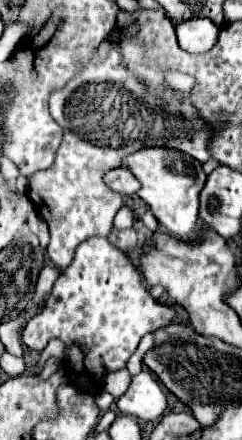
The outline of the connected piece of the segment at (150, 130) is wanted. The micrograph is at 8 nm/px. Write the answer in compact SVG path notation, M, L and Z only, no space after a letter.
M114 47L104 61L98 61L94 55L64 89L52 93L50 113L64 129L64 139L52 167L36 171L30 177L28 197L50 227L50 245L46 251L60 271L70 265L82 241L88 237L106 237L110 233L114 215L124 205L124 199L110 191L102 177L106 171L120 167L126 155L142 147L170 147L200 163L210 159L208 141L212 131L188 97L194 79L184 73L166 73L166 85L176 91L168 99L148 93L148 89L120 63L120 53Z

